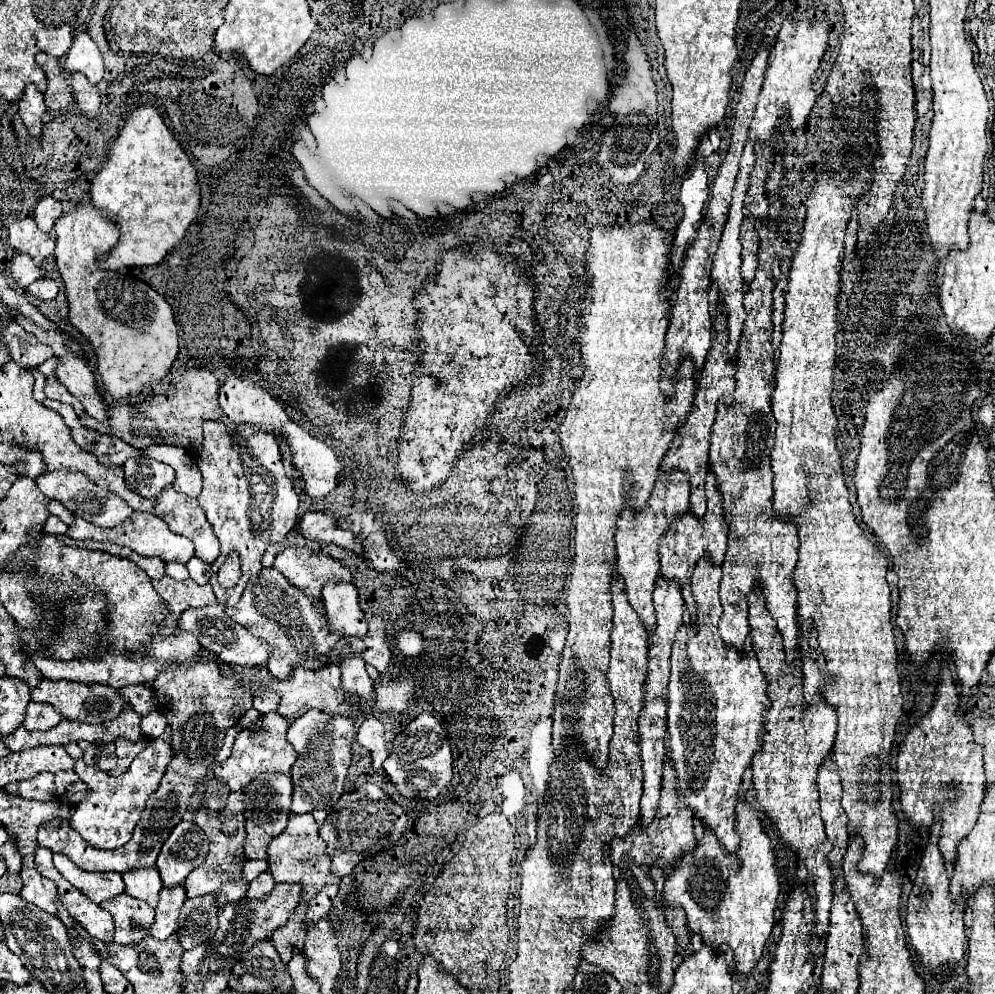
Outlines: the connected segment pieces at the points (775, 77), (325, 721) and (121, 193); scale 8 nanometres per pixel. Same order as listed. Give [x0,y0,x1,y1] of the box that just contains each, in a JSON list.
[[750,17,830,143],[288,709,356,813],[90,107,200,271]]

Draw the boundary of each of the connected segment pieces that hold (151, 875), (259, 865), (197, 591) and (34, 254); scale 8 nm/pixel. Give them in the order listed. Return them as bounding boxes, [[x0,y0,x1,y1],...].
[[124,867,162,907],[242,861,268,883],[154,575,216,635],[8,217,54,267]]

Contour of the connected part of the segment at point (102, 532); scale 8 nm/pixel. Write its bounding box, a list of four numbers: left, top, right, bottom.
[66,511,194,563]

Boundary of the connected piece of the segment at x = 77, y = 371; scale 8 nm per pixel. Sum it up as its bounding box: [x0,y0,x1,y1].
[16,319,108,423]

